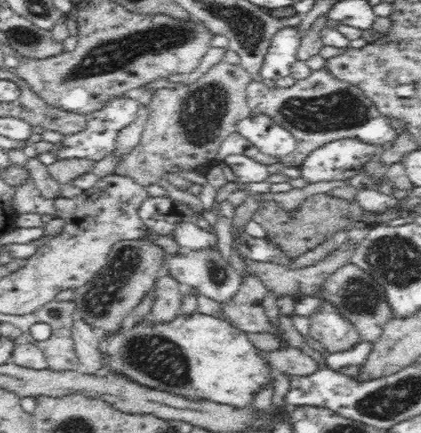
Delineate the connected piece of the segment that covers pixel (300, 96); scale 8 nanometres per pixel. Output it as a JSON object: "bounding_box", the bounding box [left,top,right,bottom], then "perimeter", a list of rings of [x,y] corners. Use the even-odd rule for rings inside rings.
{"bounding_box":[248,68,397,167],"perimeter":[[[327,68],[311,72],[311,74],[287,88],[269,88],[262,81],[254,78],[248,84],[248,105],[250,114],[270,116],[278,125],[287,129],[297,141],[297,148],[282,159],[285,167],[301,167],[303,161],[317,149],[334,140],[355,138],[380,147],[392,143],[397,136],[390,126],[390,119],[383,116],[374,104],[354,84],[334,78]]]}

